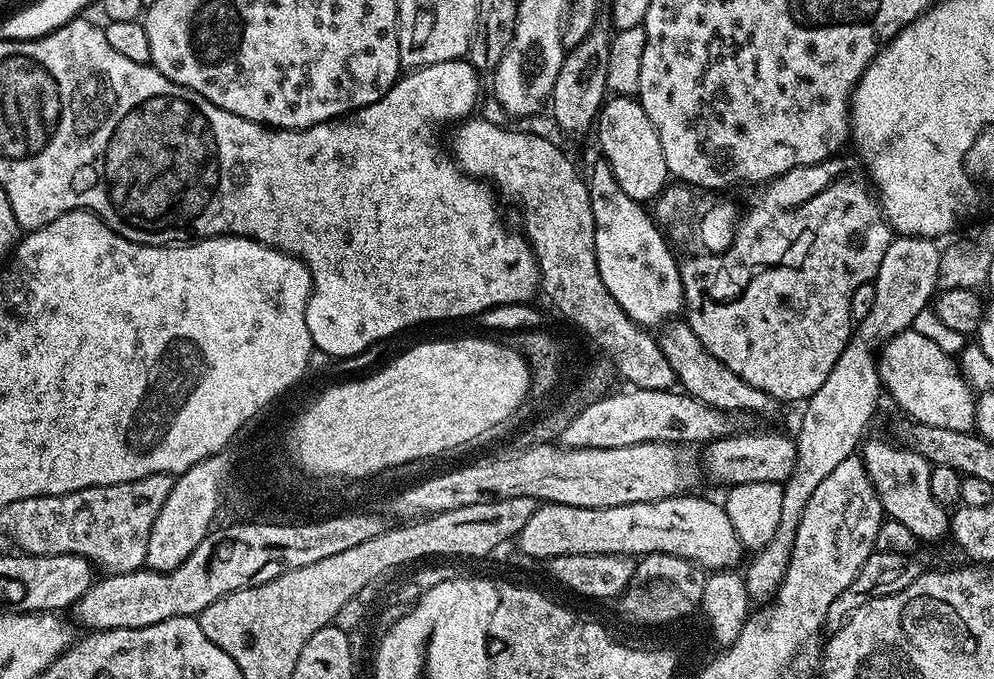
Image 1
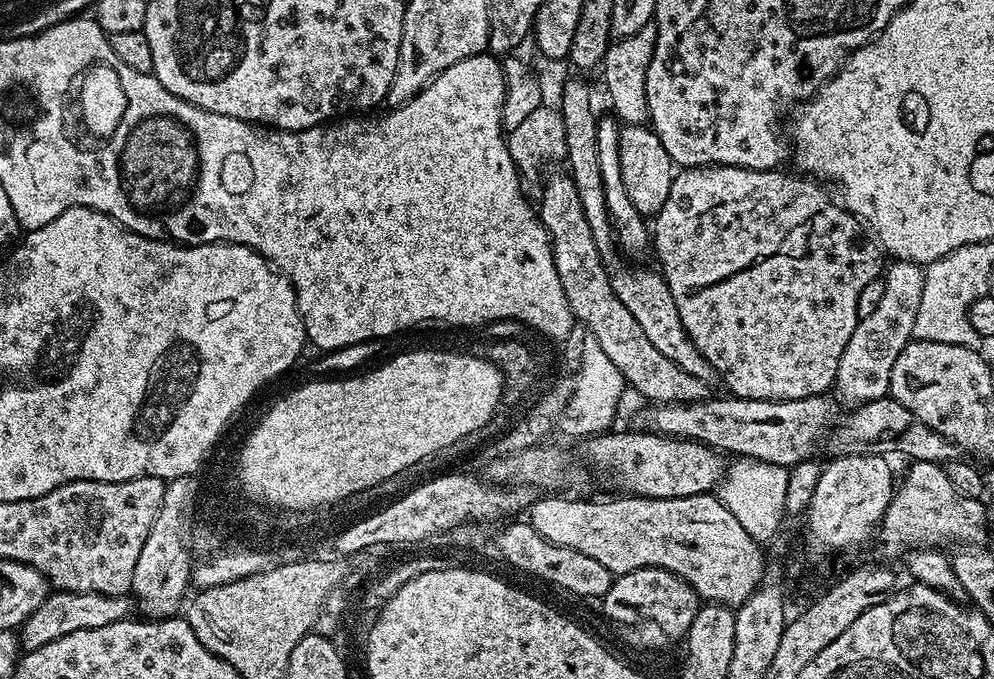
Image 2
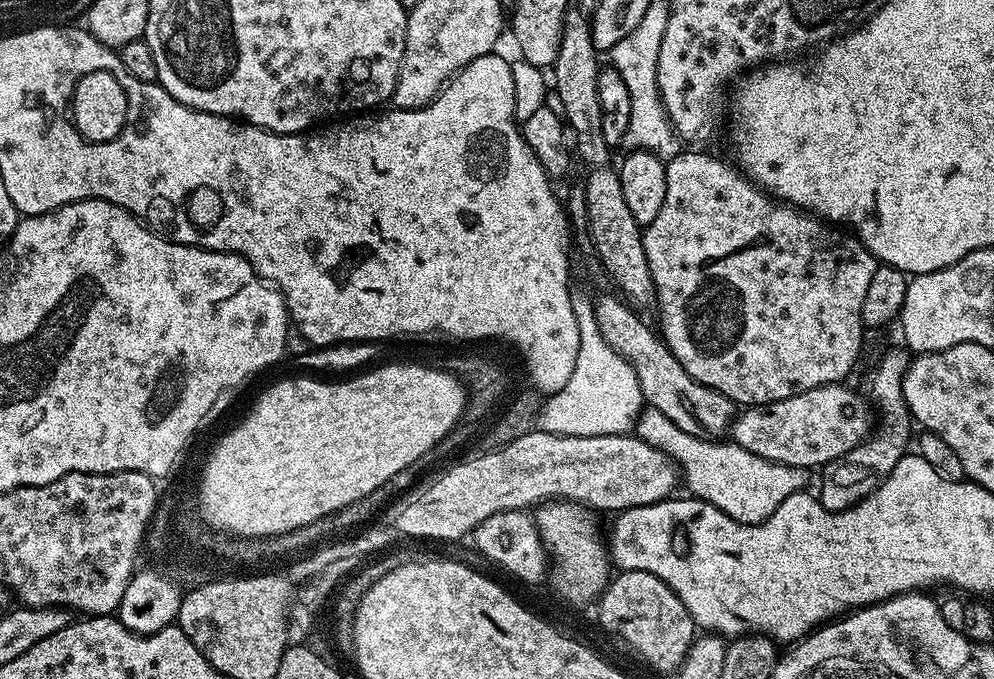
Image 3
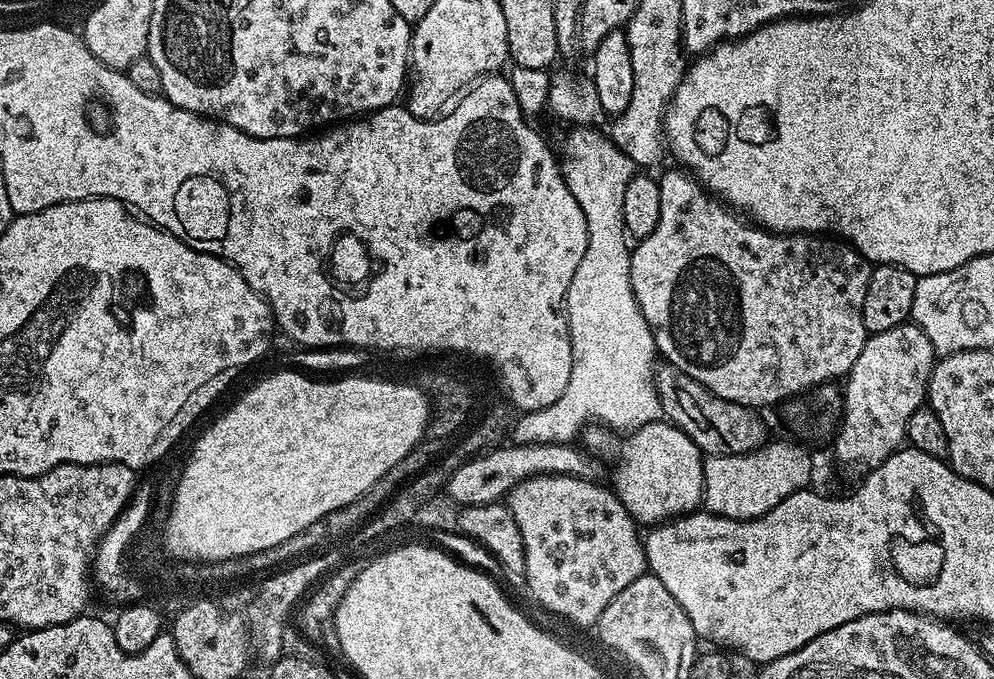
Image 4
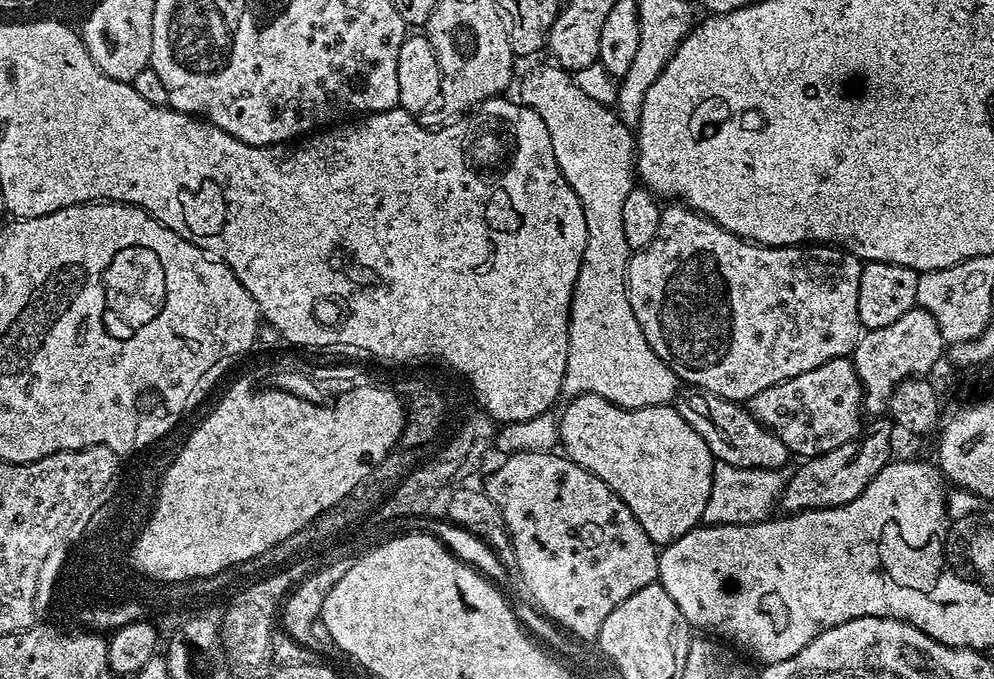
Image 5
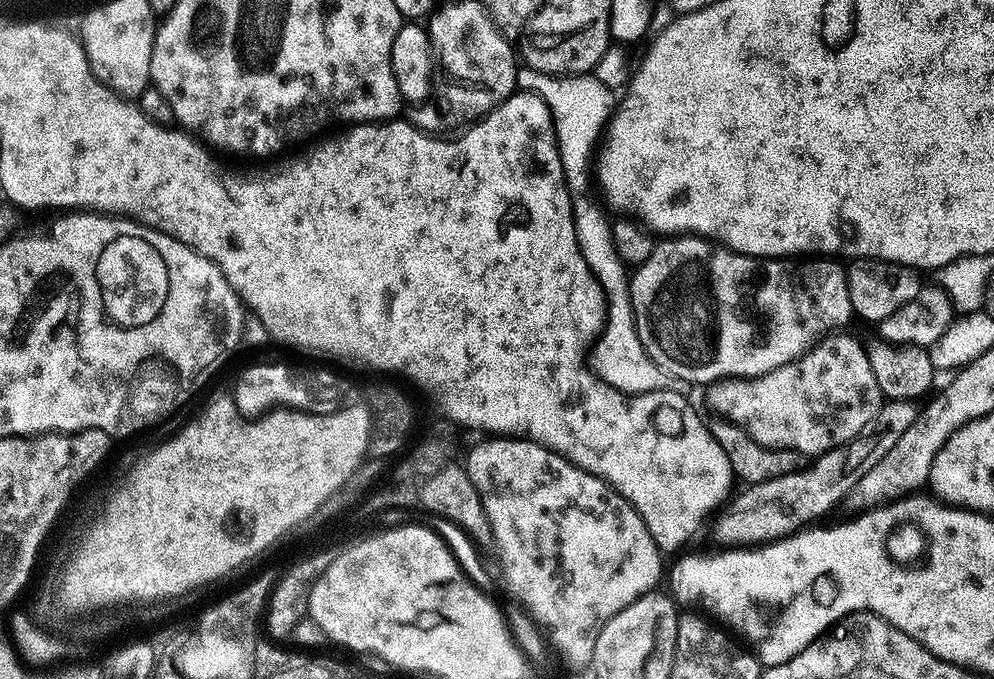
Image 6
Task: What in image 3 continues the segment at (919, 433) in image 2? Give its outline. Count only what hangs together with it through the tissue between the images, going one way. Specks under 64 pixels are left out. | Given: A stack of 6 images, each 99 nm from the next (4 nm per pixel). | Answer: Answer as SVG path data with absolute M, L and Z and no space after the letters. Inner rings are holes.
M847 383L814 386L802 394L794 394L773 404L748 406L732 421L731 443L758 454L770 462L798 466L809 470L832 464L842 454L850 454L854 446L863 444L874 432L874 408Z

